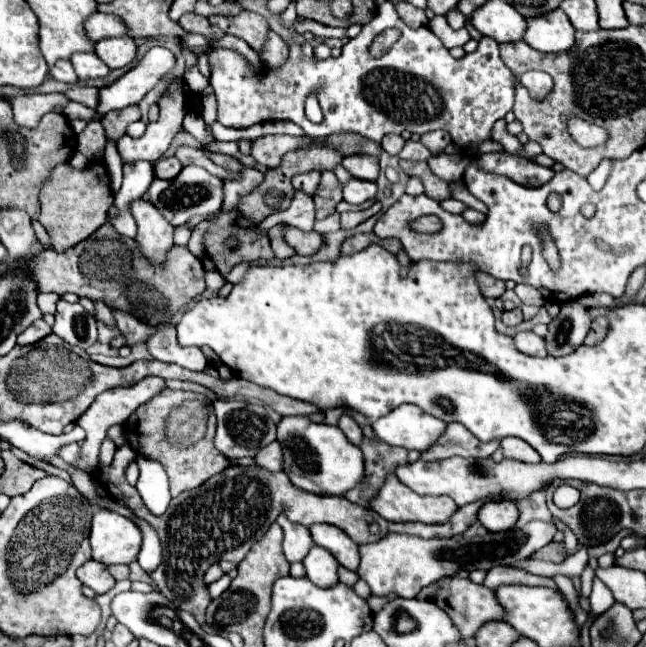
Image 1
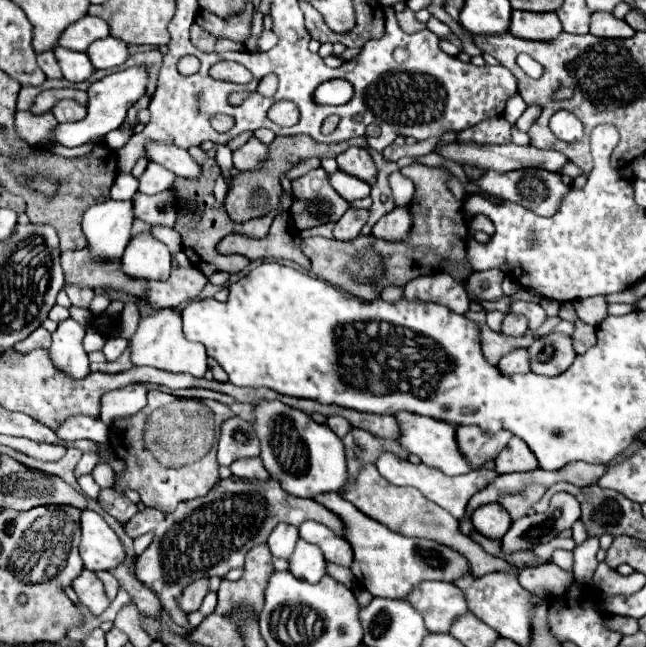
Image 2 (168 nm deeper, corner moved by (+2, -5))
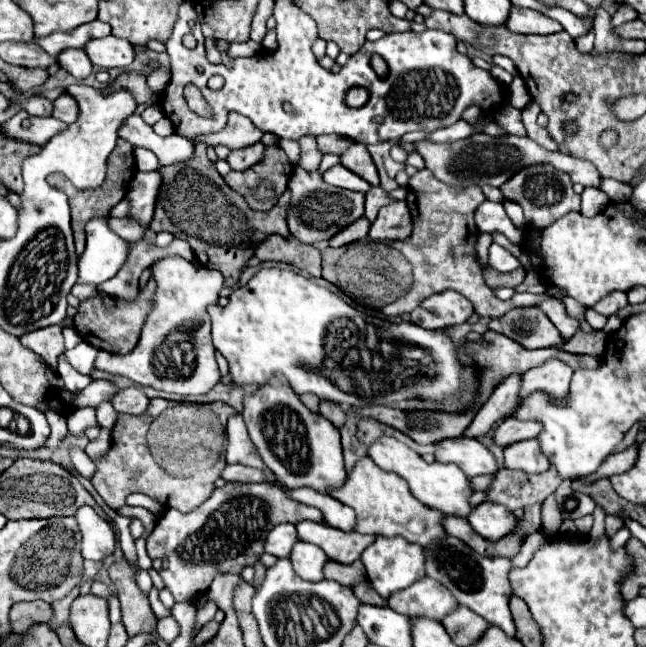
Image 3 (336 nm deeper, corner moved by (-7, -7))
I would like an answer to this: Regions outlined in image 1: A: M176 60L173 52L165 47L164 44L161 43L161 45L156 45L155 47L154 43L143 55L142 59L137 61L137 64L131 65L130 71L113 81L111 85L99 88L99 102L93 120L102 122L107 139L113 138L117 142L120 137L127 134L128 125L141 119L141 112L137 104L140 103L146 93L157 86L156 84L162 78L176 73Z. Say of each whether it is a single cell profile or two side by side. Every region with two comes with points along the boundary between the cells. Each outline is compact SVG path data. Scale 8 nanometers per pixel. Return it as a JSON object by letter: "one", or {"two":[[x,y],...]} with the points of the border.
{"A":{"two":[[136,105],[110,111],[101,120]]}}

